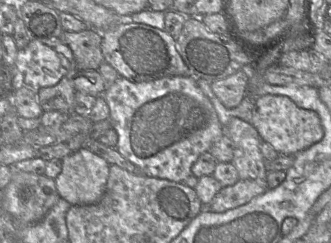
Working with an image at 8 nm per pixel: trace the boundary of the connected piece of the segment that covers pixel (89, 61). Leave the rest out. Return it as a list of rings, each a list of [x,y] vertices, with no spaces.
[[[92,28],[80,32],[64,31],[60,40],[73,53],[77,70],[98,70],[105,61],[101,50],[102,33]]]

